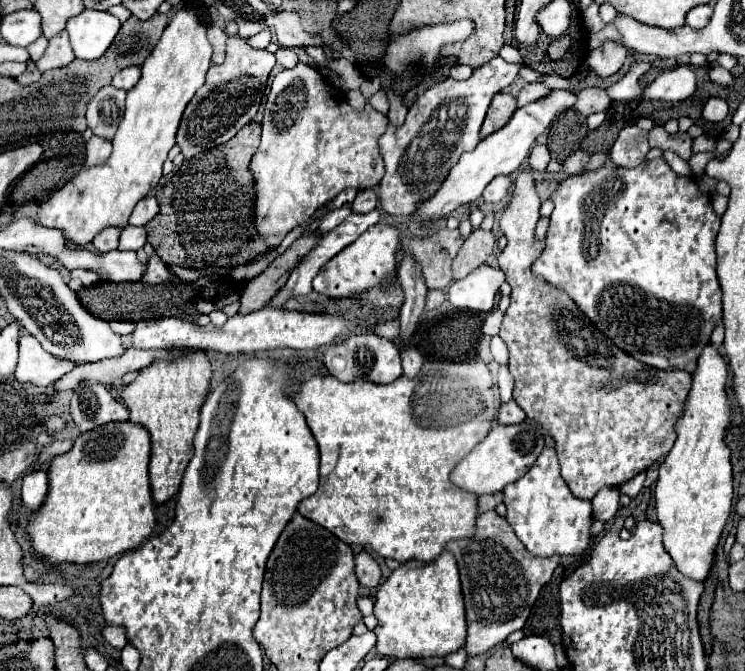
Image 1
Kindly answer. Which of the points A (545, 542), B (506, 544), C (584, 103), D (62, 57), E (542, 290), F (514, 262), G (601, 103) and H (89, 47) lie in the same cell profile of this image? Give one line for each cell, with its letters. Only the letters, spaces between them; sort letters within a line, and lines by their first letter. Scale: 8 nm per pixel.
A
B
C G
D
E F
H

